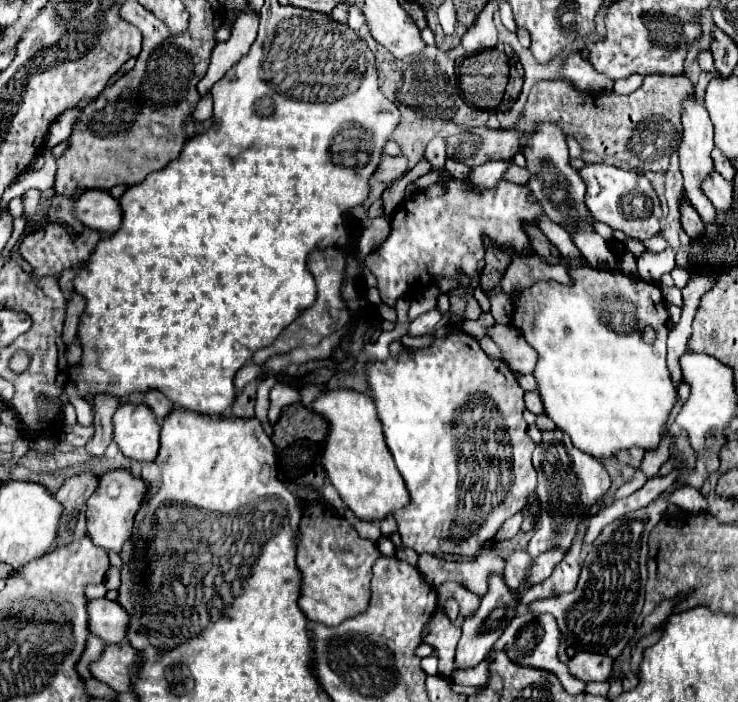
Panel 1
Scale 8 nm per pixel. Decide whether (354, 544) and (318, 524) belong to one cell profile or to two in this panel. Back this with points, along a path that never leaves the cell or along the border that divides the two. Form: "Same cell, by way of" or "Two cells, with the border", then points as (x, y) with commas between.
Same cell, by way of (338, 532)

